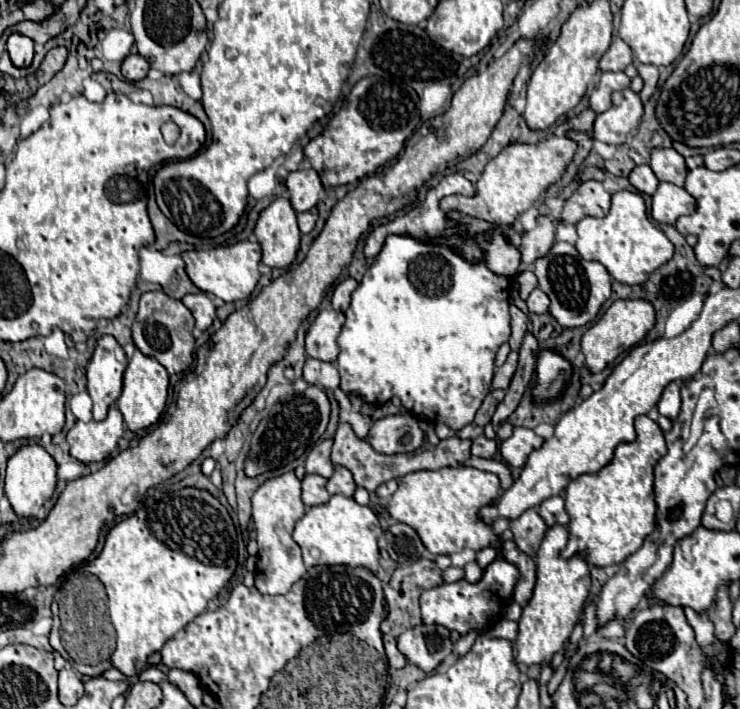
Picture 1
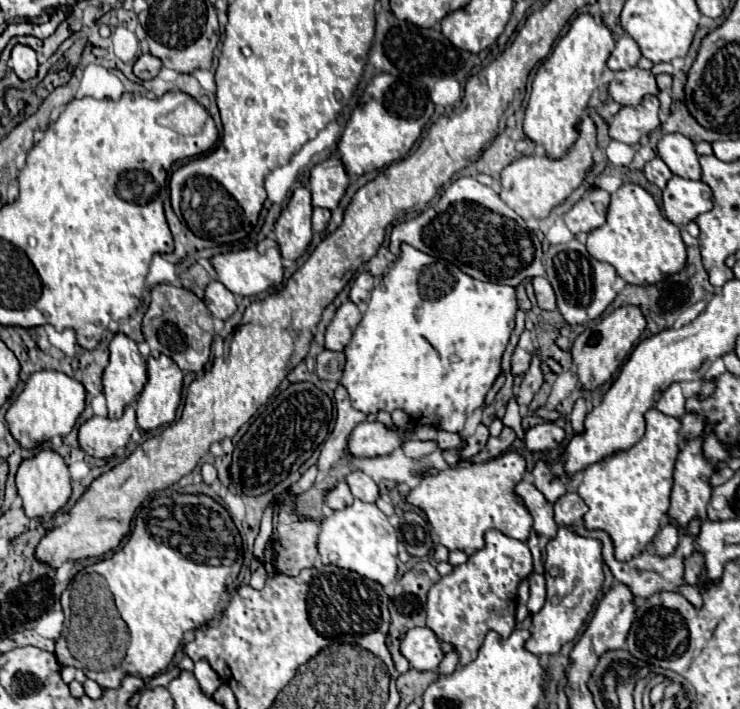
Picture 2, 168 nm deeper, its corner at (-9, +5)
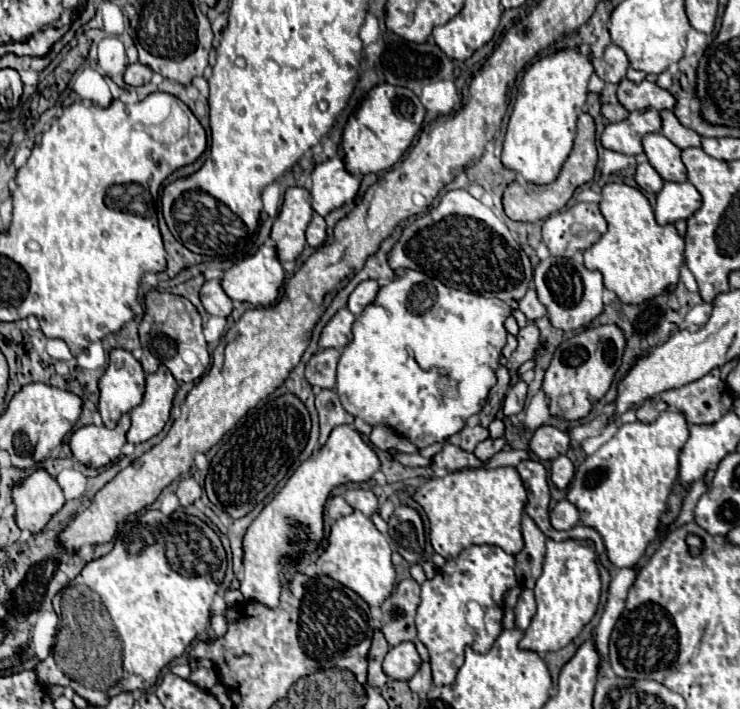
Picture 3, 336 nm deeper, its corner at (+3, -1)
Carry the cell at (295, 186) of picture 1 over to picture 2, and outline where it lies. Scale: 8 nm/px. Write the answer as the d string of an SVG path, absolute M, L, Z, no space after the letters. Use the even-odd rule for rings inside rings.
M330 156L328 160L316 164L310 172L310 192L312 204L334 210L342 200L350 178L346 168L338 156Z

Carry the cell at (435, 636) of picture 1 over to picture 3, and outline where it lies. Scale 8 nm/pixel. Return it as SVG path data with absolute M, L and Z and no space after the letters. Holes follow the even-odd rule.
M400 642L388 650L382 668L394 680L410 680L418 672L420 664L422 660L414 642Z

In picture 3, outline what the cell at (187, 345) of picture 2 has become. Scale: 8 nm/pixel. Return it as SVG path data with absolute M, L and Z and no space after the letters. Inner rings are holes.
M150 290L146 294L146 314L138 326L138 334L142 346L140 364L146 374L156 372L160 364L164 364L178 382L196 382L204 374L210 356L202 334L200 314L190 300L170 292Z

